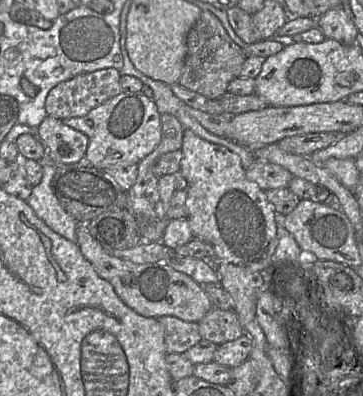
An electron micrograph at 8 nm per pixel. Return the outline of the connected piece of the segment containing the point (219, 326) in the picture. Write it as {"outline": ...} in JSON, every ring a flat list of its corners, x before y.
{"outline":[[212,307,198,322,199,333,203,340,217,345,233,341,244,333,233,310,221,310]]}

